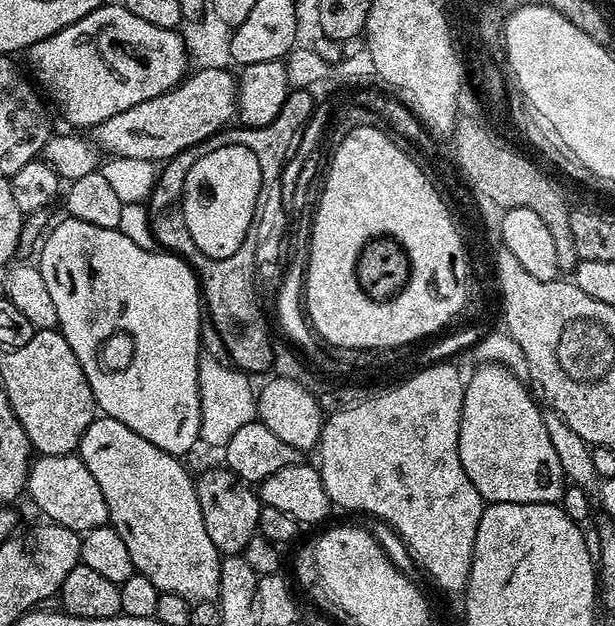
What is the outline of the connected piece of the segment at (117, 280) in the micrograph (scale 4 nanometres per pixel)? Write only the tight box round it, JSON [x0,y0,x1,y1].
[35,215,203,455]

